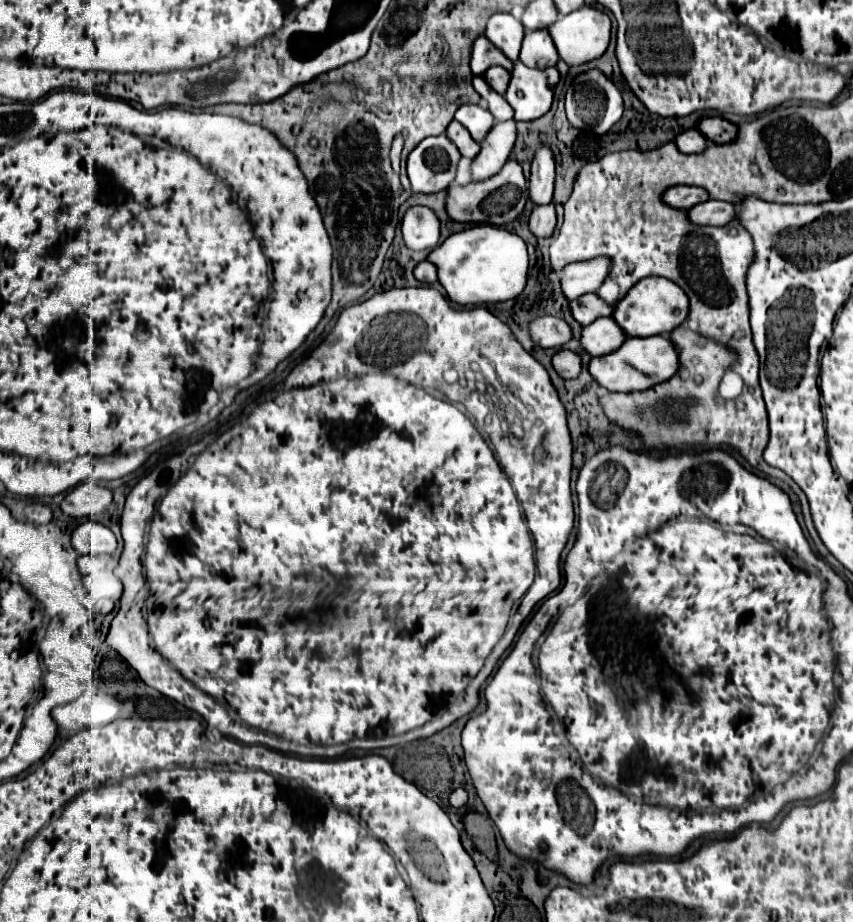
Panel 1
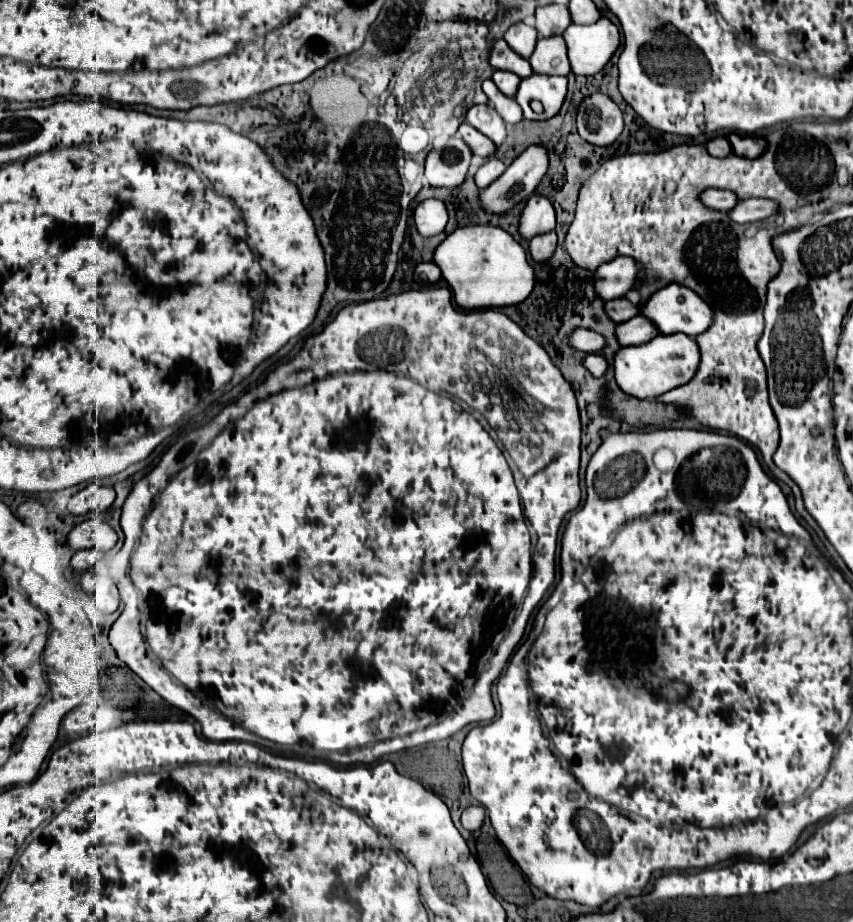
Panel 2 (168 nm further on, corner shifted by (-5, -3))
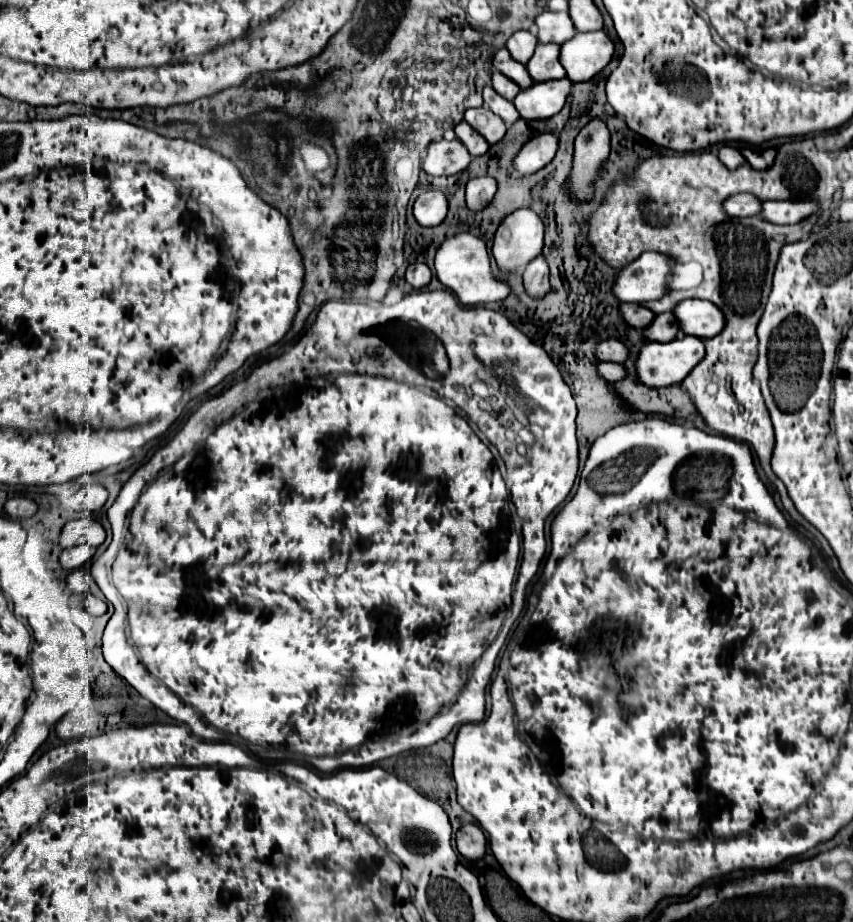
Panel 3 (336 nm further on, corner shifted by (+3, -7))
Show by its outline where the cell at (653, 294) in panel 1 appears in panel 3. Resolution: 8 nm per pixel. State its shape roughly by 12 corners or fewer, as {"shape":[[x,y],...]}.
{"shape":[[705,300],[673,312],[683,334],[713,338],[725,314]]}

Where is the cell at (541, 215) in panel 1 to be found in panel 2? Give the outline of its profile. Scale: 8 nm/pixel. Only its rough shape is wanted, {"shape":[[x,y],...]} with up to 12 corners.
{"shape":[[555,230],[529,242],[531,258],[549,260],[557,246]]}

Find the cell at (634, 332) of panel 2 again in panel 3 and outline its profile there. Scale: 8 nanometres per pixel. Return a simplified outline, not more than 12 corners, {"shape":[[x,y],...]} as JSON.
{"shape":[[673,312],[657,314],[645,328],[653,342],[671,342],[679,328]]}

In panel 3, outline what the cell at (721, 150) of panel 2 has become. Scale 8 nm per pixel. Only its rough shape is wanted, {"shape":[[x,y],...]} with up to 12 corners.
{"shape":[[733,146],[717,152],[719,160],[731,170],[745,164],[743,154]]}

